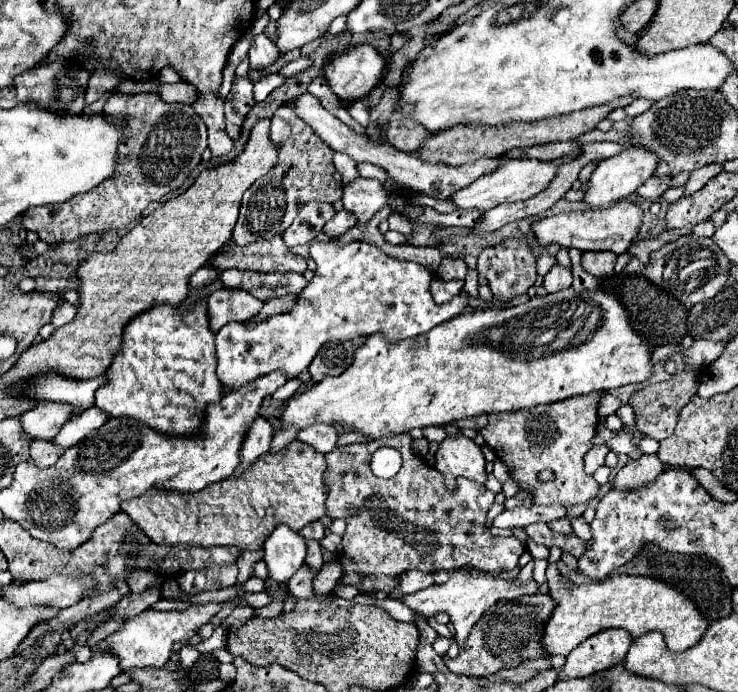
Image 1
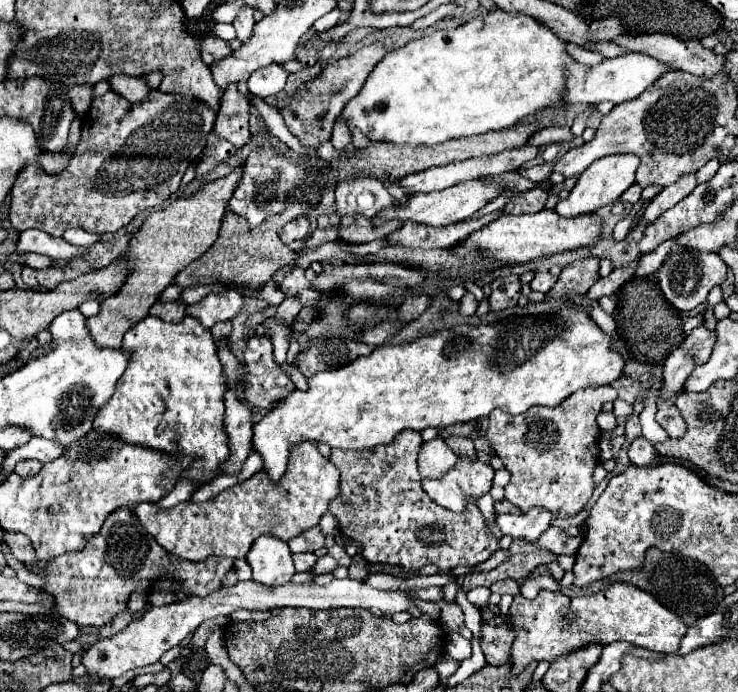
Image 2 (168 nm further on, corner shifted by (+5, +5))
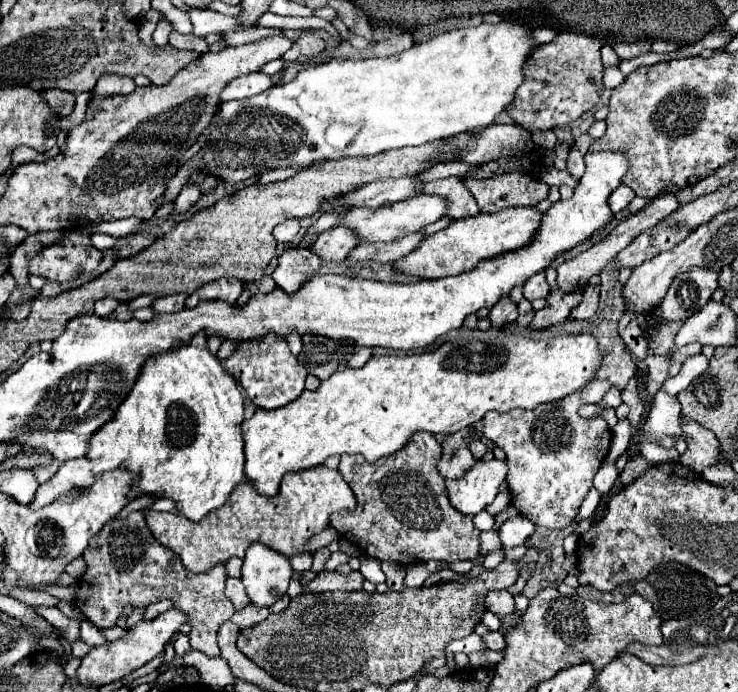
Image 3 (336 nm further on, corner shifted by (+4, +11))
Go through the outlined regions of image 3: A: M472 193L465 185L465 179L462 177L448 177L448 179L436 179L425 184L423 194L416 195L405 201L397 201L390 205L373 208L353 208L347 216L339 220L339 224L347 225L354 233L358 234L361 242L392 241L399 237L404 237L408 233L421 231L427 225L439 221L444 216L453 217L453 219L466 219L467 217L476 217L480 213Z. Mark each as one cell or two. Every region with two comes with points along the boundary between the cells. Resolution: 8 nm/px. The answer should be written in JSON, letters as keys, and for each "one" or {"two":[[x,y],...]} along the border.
{"A":{"two":[[424,193],[438,193],[443,196],[447,203],[447,215]]}}

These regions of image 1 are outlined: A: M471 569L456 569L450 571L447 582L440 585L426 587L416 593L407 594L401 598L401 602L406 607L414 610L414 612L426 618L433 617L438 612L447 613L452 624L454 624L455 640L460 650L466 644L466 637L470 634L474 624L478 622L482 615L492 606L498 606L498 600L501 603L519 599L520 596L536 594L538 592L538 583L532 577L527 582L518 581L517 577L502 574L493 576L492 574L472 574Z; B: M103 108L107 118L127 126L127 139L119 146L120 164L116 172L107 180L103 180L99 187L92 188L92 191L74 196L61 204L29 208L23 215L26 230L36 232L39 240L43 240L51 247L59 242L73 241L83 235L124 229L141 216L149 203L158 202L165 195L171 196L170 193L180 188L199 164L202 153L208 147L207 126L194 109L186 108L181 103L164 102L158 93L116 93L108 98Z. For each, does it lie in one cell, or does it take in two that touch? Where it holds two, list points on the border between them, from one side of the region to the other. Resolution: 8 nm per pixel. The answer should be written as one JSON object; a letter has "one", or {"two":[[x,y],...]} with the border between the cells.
{"A":"one","B":"one"}

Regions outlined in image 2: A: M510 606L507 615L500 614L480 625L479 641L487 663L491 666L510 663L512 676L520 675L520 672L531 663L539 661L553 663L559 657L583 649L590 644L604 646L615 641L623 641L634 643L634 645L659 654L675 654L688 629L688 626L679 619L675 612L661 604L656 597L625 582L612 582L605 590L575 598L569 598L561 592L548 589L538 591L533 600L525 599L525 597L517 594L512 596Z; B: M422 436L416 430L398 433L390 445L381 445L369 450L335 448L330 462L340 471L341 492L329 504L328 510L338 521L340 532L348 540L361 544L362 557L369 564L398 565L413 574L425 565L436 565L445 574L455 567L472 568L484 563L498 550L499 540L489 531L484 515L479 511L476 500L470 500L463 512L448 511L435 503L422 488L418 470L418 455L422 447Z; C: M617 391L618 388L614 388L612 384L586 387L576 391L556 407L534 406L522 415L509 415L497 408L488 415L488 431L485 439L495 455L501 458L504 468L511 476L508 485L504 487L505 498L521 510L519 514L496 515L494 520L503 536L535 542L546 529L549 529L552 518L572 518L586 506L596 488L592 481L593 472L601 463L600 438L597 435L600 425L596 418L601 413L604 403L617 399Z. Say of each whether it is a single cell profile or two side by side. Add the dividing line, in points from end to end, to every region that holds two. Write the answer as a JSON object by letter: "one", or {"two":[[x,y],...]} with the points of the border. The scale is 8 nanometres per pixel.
{"A":{"two":[[506,615],[508,625],[515,636],[510,645],[510,662]]},"B":"one","C":{"two":[[521,512],[526,512],[533,507],[542,507],[546,508],[552,517]]}}

